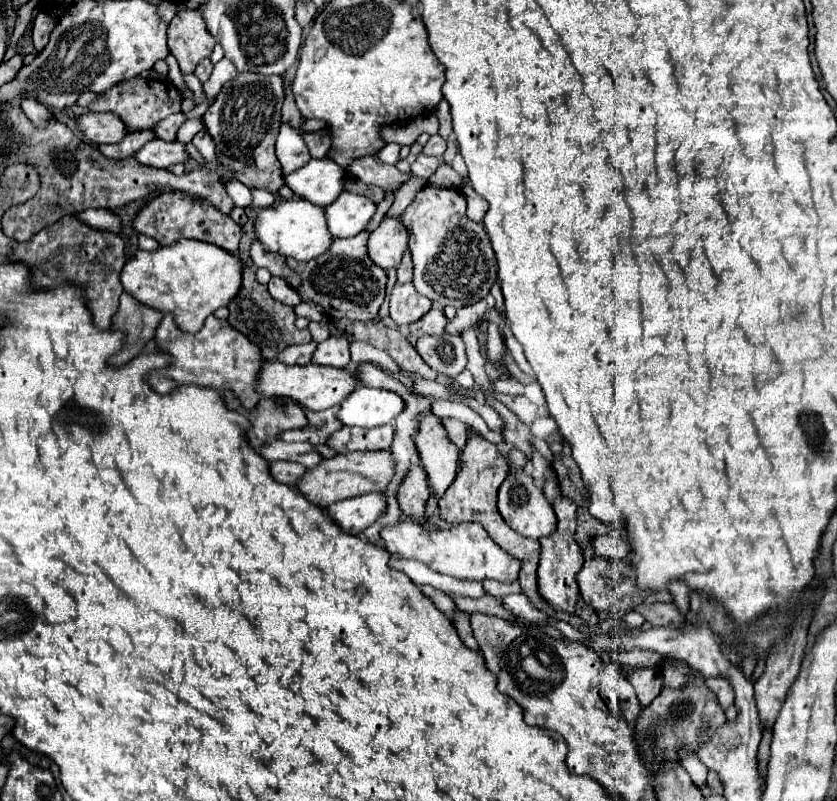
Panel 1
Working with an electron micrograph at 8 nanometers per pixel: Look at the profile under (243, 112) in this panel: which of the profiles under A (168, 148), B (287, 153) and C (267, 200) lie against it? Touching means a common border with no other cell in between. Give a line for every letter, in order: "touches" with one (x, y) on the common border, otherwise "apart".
A: apart
B: touches (275, 150)
C: touches (264, 189)

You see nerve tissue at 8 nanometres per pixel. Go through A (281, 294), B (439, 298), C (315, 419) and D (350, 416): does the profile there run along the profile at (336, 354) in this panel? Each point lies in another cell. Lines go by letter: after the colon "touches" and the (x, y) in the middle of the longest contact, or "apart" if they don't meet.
A: apart
B: apart
C: apart
D: apart

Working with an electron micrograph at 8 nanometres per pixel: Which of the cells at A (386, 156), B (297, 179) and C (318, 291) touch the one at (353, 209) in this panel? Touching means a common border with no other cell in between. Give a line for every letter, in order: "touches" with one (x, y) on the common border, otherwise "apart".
A: apart
B: touches (334, 199)
C: touches (348, 237)

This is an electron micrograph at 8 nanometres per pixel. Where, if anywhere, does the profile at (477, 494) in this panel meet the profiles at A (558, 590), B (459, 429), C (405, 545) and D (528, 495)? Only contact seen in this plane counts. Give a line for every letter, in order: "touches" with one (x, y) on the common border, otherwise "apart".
A: touches (537, 585)
B: touches (467, 440)
C: touches (494, 543)
D: touches (501, 514)

